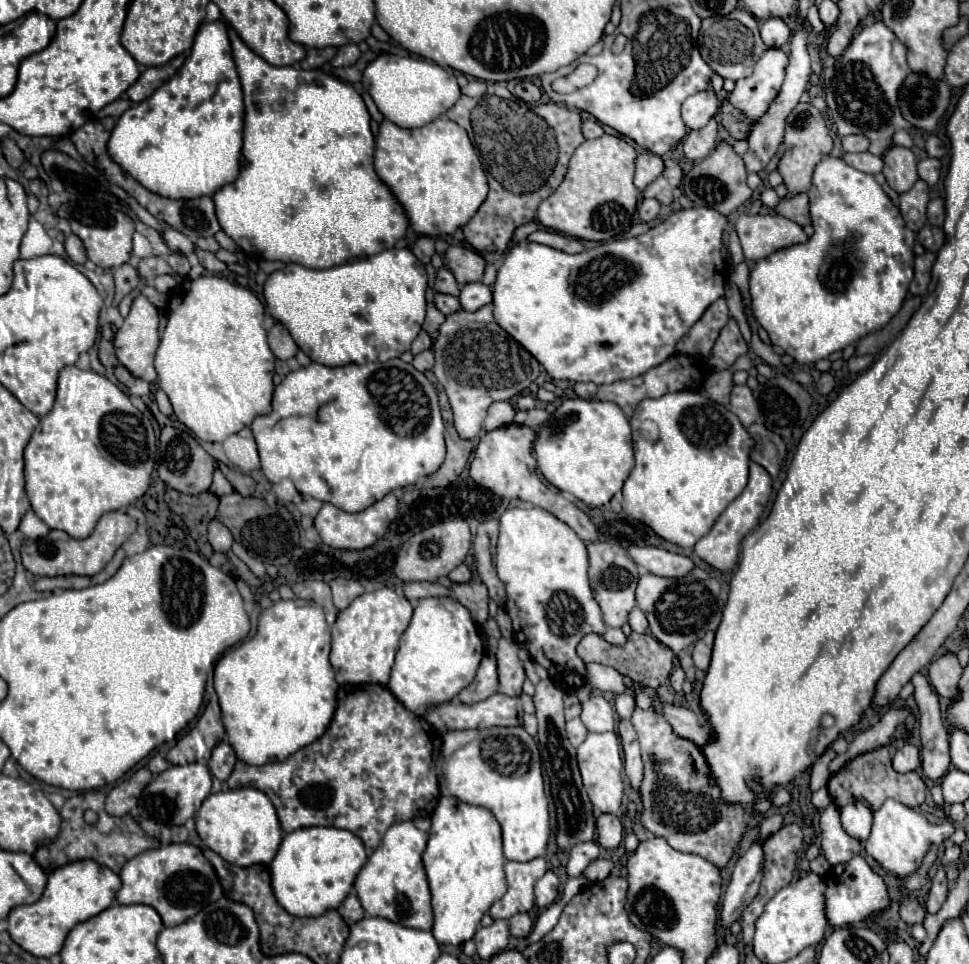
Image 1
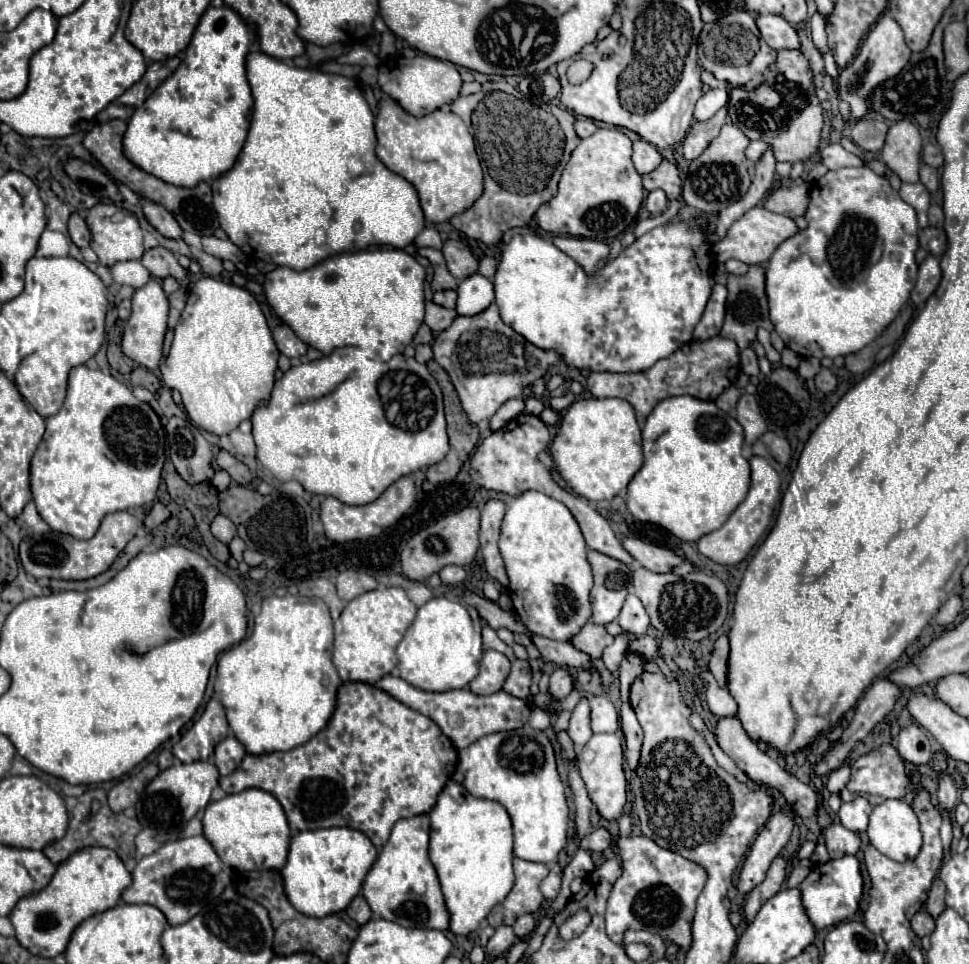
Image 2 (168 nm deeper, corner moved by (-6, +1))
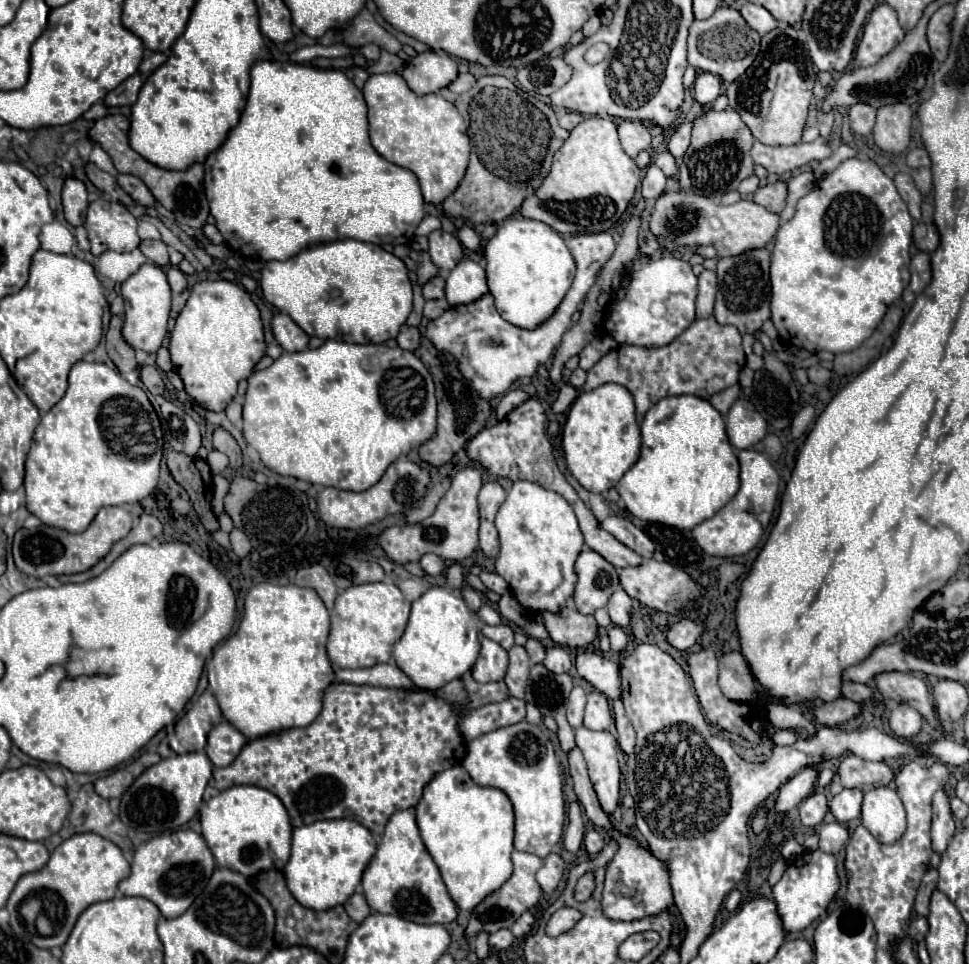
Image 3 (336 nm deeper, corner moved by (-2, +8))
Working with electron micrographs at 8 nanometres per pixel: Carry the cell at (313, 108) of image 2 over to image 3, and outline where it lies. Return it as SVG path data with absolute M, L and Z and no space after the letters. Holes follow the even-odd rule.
M260 59L252 65L250 69L250 93L246 107L242 111L240 123L230 131L228 139L224 145L208 155L204 167L206 167L206 177L204 177L204 191L206 199L210 205L210 213L216 219L216 227L222 233L224 241L234 249L240 251L246 257L258 257L262 261L272 261L272 259L290 259L298 255L298 251L304 251L306 247L318 245L318 243L328 243L328 241L338 241L338 239L358 239L358 241L368 241L368 243L390 243L390 245L400 245L400 243L410 243L414 239L414 231L418 223L424 217L424 199L418 187L418 179L412 171L398 167L386 159L382 159L376 151L372 151L368 133L367 106L360 89L352 83L342 71L338 69L321 69L311 64L300 65L300 63L278 63L272 59Z

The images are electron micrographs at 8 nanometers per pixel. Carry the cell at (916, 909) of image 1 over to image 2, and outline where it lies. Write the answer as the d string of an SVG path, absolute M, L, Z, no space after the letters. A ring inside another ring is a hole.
M918 912L914 918L912 918L912 930L918 938L922 936L930 936L932 930L934 930L934 918L930 918L930 914L926 912Z

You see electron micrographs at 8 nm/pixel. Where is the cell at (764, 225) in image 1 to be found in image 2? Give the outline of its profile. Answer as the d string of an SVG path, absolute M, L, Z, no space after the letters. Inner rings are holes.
M754 206L752 210L748 210L740 220L736 220L726 236L716 244L716 258L720 262L728 260L728 258L736 258L744 264L762 264L766 262L772 252L790 236L794 236L798 232L798 226L794 224L792 218L782 216L782 214L774 214L770 210L766 210L764 206Z

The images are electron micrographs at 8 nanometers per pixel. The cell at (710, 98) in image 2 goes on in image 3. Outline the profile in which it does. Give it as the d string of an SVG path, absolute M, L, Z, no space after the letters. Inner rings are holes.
M700 73L694 83L694 99L702 107L710 107L714 99L722 93L722 79L712 73Z

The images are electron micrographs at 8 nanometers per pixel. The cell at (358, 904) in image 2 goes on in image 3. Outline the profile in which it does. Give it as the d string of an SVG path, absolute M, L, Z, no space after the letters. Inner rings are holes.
M354 893L354 895L344 903L344 909L346 909L346 913L348 913L356 923L360 923L362 919L366 919L366 917L370 915L370 907L368 907L368 903L366 903L366 899L364 899L362 893Z

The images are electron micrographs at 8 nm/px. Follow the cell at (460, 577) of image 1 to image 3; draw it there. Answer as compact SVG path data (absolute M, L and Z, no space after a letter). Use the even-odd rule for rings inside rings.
M432 553L424 555L424 557L420 559L420 565L422 565L422 569L424 569L428 575L432 575L432 577L444 575L444 571L446 571L446 561L444 561L442 557L438 557L438 555L432 555Z

